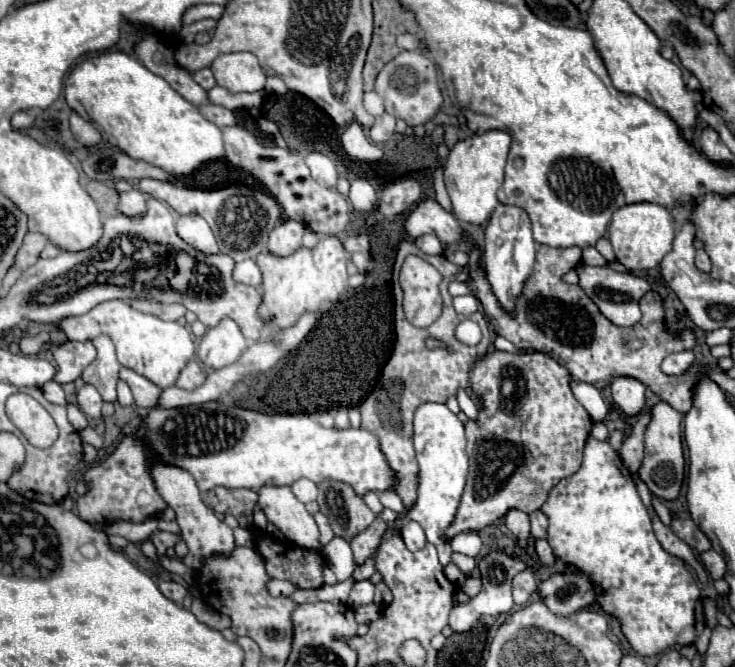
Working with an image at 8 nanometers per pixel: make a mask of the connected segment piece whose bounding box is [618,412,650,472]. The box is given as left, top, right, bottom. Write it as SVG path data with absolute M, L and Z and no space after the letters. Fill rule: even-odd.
M644 412L638 416L638 422L634 424L630 436L624 440L622 448L620 448L620 458L624 462L624 466L630 470L630 472L638 472L640 464L642 464L642 458L644 458L644 430L650 422L650 412Z

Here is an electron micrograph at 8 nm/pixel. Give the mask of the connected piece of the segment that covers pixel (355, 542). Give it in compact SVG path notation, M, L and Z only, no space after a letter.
M376 518L364 532L360 532L352 538L350 546L352 546L352 552L354 552L356 564L364 564L376 552L378 544L380 544L380 538L382 538L386 528L388 528L388 524L380 518Z

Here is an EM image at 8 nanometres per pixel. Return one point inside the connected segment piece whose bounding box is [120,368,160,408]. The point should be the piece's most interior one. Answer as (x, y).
(145, 393)

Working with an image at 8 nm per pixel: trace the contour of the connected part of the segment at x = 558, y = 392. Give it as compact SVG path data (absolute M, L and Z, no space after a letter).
M500 350L486 354L478 366L472 368L472 388L476 394L480 394L484 410L480 410L478 422L466 424L470 474L462 494L460 510L456 514L456 522L452 522L448 536L460 534L460 530L480 532L482 528L494 524L498 518L506 516L506 512L512 508L526 514L540 510L548 496L548 490L580 468L582 450L592 428L592 418L570 390L570 372L548 354L510 354Z

